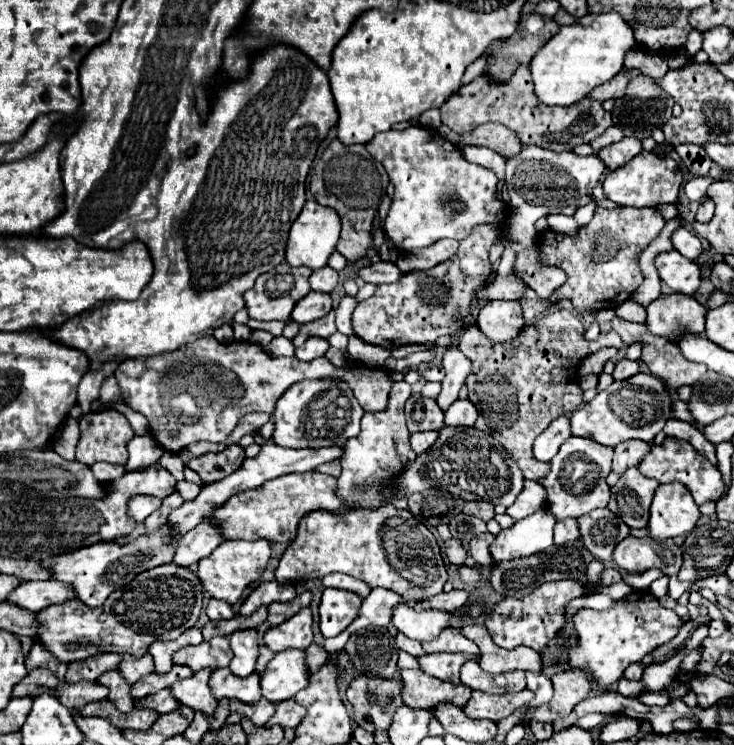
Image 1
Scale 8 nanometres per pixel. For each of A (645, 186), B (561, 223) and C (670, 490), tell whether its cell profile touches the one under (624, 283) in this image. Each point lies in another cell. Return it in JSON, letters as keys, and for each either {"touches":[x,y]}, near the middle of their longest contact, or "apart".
{"A":{"touches":[637,207]},"B":{"touches":[565,232]},"C":"apart"}

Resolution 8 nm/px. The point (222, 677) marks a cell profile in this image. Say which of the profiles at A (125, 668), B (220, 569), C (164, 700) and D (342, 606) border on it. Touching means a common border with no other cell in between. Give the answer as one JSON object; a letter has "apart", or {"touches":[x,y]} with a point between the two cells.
{"A":"apart","B":"apart","C":"apart","D":"apart"}

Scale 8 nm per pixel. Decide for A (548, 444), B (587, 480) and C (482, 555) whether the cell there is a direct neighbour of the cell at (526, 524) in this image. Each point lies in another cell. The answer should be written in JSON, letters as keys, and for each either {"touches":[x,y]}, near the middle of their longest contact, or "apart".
{"A":"apart","B":{"touches":[551,513]},"C":{"touches":[489,550]}}

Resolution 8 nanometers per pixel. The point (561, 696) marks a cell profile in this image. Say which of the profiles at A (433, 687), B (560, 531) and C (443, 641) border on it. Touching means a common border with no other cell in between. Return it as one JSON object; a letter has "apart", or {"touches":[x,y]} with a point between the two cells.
{"A":"apart","B":"apart","C":"apart"}

